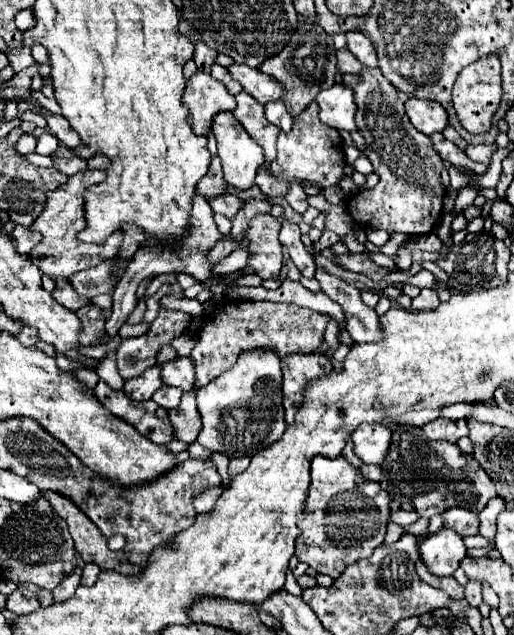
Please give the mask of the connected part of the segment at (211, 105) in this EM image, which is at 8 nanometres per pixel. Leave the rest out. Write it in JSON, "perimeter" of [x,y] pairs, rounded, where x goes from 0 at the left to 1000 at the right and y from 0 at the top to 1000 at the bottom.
{"perimeter":[[[383,112],[360,137],[356,165],[368,175],[368,194],[383,213],[403,213],[411,187],[426,175],[453,175],[457,153],[411,118]]]}

